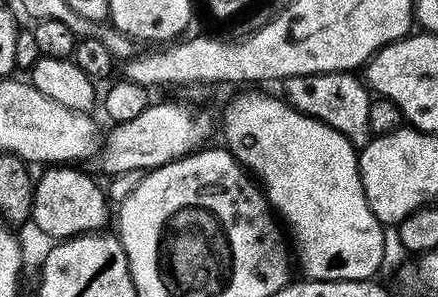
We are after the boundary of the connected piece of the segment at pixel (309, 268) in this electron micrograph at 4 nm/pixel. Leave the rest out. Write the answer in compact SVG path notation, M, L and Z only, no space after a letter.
M258 89L243 91L246 92L236 96L227 105L226 116L222 119L222 131L226 134L225 146L247 172L256 176L257 182L264 188L271 208L292 240L297 266L298 263L302 266L301 274L307 279L324 281L373 280L377 276L374 274L378 267L383 266L384 227L364 197L356 148L343 135L336 133L336 129L300 113L285 98L261 95Z

